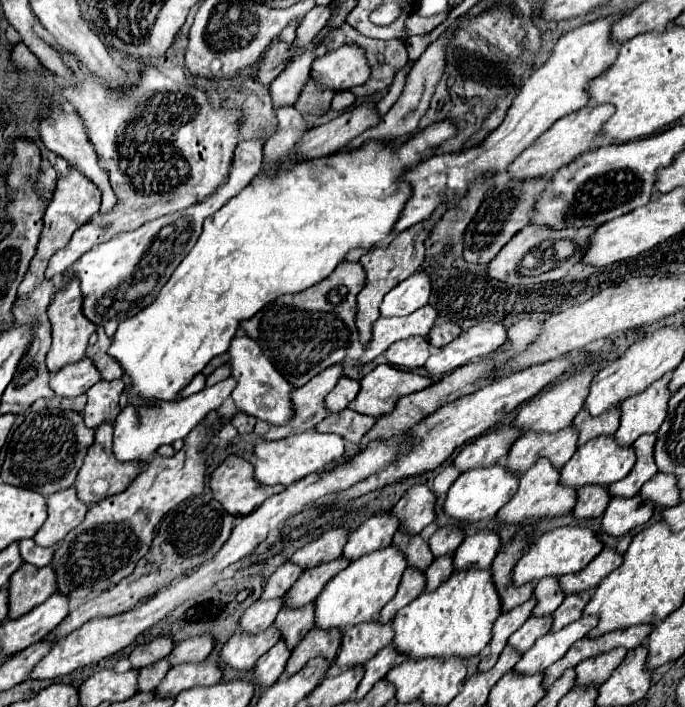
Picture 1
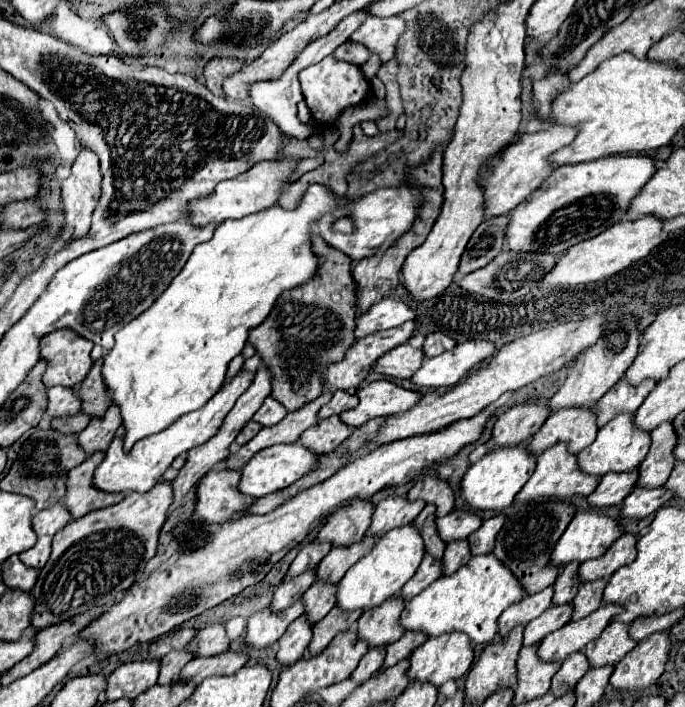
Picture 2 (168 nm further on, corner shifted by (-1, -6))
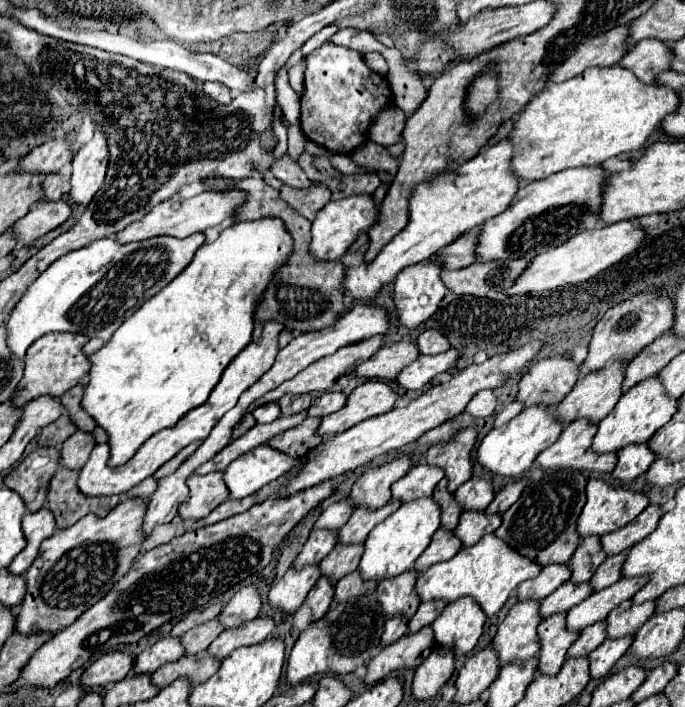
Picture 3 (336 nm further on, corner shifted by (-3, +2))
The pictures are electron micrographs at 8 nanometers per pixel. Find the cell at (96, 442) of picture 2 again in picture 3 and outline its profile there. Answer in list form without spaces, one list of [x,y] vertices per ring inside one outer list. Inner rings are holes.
[[[75,431],[63,445],[59,451],[59,465],[65,469],[81,469],[85,465],[85,461],[89,459],[91,449],[95,447],[95,441],[91,437],[91,433],[83,433],[83,431]]]

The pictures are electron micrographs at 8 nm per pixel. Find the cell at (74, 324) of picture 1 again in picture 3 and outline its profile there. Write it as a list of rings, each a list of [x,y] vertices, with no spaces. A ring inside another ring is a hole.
[[[47,333],[45,337],[39,337],[35,343],[31,343],[25,355],[25,375],[17,387],[17,395],[13,397],[13,407],[23,407],[41,395],[61,397],[65,391],[75,387],[77,381],[89,371],[89,359],[81,353],[87,341],[87,337],[75,333]]]

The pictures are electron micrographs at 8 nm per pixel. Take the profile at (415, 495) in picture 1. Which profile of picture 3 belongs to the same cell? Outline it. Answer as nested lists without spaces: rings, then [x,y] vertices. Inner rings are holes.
[[[473,427],[461,429],[451,441],[431,445],[427,451],[427,463],[445,469],[445,477],[449,479],[449,491],[455,493],[459,485],[471,479],[473,463],[471,451],[477,441],[477,431]]]

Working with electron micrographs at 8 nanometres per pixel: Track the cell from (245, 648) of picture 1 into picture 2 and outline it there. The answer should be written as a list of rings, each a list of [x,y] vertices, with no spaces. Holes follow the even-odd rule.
[[[297,601],[293,607],[277,613],[277,615],[269,613],[269,609],[255,613],[253,617],[249,617],[245,645],[247,647],[253,645],[255,649],[267,649],[275,641],[279,641],[285,635],[287,627],[301,615],[303,615],[303,603],[301,601]]]

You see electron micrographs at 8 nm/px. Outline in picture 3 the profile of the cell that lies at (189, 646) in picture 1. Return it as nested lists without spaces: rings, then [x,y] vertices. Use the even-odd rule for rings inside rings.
[[[247,585],[247,587],[241,587],[233,599],[225,605],[225,609],[221,611],[219,615],[219,621],[225,625],[225,627],[237,627],[241,623],[247,623],[251,619],[255,619],[261,611],[261,595],[259,595],[259,589],[253,587],[253,585]]]

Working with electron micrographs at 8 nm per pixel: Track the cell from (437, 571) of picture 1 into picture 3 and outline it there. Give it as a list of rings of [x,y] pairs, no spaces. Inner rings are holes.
[[[463,511],[455,535],[463,545],[475,545],[485,533],[493,533],[501,525],[501,515],[485,515],[483,511]]]

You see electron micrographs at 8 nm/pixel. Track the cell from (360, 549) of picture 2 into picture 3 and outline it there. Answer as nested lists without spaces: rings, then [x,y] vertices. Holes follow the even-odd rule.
[[[391,499],[381,511],[365,511],[365,507],[357,507],[353,511],[353,515],[349,517],[349,521],[345,523],[345,527],[341,527],[339,531],[339,541],[341,543],[361,543],[367,539],[369,531],[383,521],[385,517],[389,517],[397,507],[401,505],[401,501]]]

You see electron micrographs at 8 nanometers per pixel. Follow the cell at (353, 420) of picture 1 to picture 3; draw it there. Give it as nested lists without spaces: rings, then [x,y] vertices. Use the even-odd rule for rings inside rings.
[[[307,417],[297,427],[291,427],[289,431],[283,431],[281,435],[269,439],[267,445],[277,451],[285,451],[285,455],[293,455],[293,459],[301,459],[323,441],[323,437],[317,435],[319,423],[319,417]]]

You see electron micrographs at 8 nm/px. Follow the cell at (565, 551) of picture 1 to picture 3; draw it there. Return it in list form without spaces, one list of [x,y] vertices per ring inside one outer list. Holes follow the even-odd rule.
[[[589,479],[589,483],[587,483],[587,503],[585,503],[583,513],[577,521],[579,533],[581,533],[581,537],[607,535],[607,533],[627,525],[629,521],[633,521],[647,505],[649,505],[647,495],[643,495],[639,491],[631,491],[629,487],[621,487],[621,485],[609,485],[603,479]]]

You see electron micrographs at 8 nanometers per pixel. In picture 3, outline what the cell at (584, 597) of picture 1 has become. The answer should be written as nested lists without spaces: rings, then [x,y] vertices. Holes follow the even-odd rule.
[[[627,551],[617,553],[617,555],[609,555],[609,557],[599,565],[599,569],[595,571],[595,575],[591,577],[591,581],[589,581],[591,587],[593,587],[595,591],[599,591],[599,589],[605,589],[605,587],[613,585],[615,581],[619,581],[619,579],[621,579],[621,567],[623,567],[625,559],[627,559]]]

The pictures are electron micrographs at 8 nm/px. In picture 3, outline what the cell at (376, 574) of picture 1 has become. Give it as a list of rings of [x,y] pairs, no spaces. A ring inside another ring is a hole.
[[[421,497],[401,503],[401,507],[393,515],[389,515],[385,521],[373,527],[373,531],[369,533],[365,541],[365,553],[359,563],[359,571],[363,579],[381,581],[411,569],[417,557],[431,543],[431,537],[439,527],[441,527],[441,507],[437,507],[433,497]]]

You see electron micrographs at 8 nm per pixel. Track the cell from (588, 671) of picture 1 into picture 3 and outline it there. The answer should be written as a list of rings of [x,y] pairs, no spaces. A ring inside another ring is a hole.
[[[631,599],[623,601],[607,617],[607,637],[619,639],[625,635],[635,635],[641,629],[641,625],[655,613],[655,607],[657,599],[643,605],[637,605]]]

